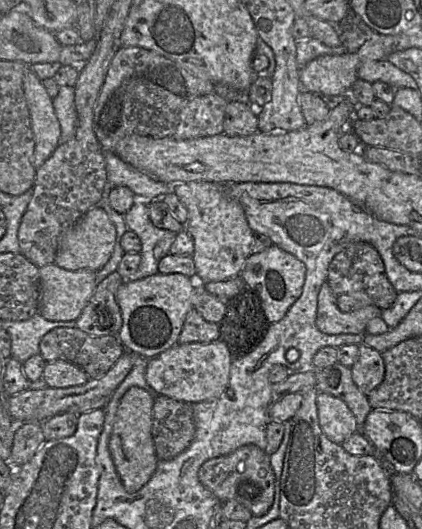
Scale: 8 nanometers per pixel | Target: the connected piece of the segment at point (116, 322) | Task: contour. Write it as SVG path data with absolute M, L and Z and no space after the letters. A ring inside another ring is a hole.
M114 271L97 285L92 297L92 301L95 302L95 307L98 307L97 304L100 304L102 306L99 307L104 306L111 315L109 335L118 336L122 327L122 315L116 301L116 292L124 281L125 279L118 273L118 271Z

